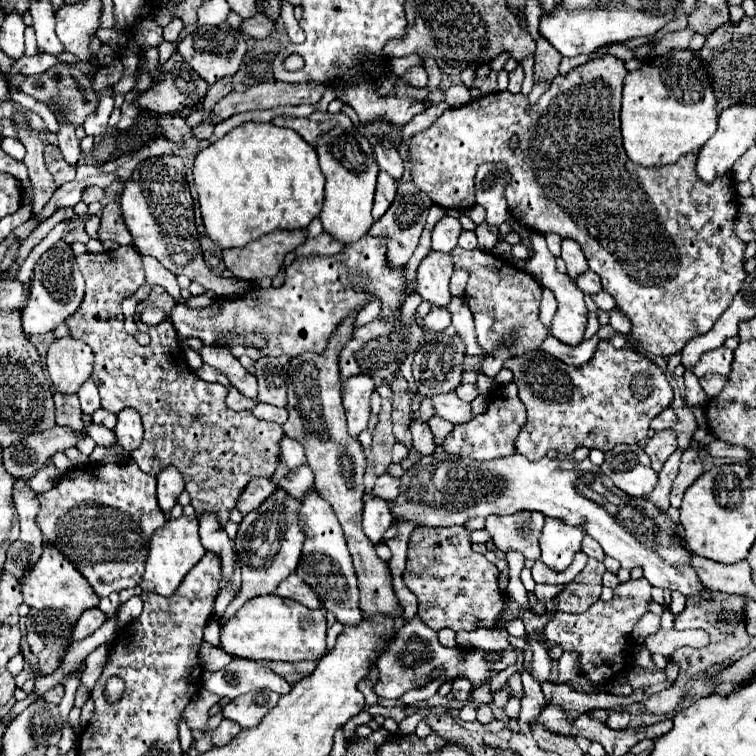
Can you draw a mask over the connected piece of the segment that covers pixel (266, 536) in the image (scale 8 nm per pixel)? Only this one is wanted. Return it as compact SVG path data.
M281 488L277 490L275 496L267 498L267 504L263 504L257 512L251 512L243 518L239 524L239 532L235 538L235 548L241 560L241 572L243 572L243 584L239 596L229 604L225 610L221 624L229 620L247 600L263 596L263 594L273 594L289 574L295 572L299 556L301 556L301 546L303 546L303 534L299 532L299 504L301 500L291 498L285 494Z

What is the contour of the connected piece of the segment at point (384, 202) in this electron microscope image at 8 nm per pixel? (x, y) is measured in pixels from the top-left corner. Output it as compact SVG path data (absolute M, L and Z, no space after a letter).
M379 170L375 204L373 204L373 218L375 220L379 220L387 212L387 208L391 206L391 202L395 198L395 192L397 192L397 182L391 176L387 176L387 172Z

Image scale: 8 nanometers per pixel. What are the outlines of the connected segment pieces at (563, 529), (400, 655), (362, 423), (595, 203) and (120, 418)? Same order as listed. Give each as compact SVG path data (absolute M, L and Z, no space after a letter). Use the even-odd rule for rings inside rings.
M545 520L539 536L541 562L555 572L563 572L575 552L579 552L583 536L583 528L567 528L567 524L559 524L559 520Z
M413 616L399 628L395 640L391 642L391 648L387 648L387 652L383 652L375 664L379 670L375 694L379 698L401 698L407 690L425 686L441 674L447 674L447 680L453 680L457 676L467 676L473 682L473 686L477 686L479 682L485 682L491 674L489 664L483 660L485 650L475 648L465 658L461 654L463 654L461 648L441 646L437 640L437 632L427 628L419 616Z
M351 376L343 380L343 406L347 412L347 430L353 438L357 438L369 422L371 410L369 410L369 398L375 390L375 380L371 376Z
M603 56L597 60L589 60L587 64L575 68L571 74L559 74L553 84L549 86L549 90L535 102L535 106L529 106L529 98L525 94L511 94L511 92L493 92L481 98L471 100L465 106L459 108L449 108L447 112L443 112L443 116L429 126L427 130L415 134L409 138L407 142L407 156L411 162L411 176L417 188L421 188L423 192L427 192L427 196L439 206L443 208L471 208L475 204L474 180L475 172L479 168L479 164L483 162L507 162L509 172L511 172L511 182L507 186L507 202L509 202L509 212L511 216L523 224L525 228L545 234L545 232L557 232L561 238L571 238L577 240L585 252L585 258L589 262L589 268L593 272L599 274L603 290L607 290L613 300L617 302L617 308L631 320L633 328L631 328L631 336L637 338L641 342L641 348L653 356L671 356L675 352L681 352L683 346L699 336L705 334L713 328L713 324L719 320L719 316L729 308L733 296L739 292L743 280L747 278L745 272L745 242L741 238L737 238L735 234L735 220L739 214L739 196L735 190L735 180L733 176L727 172L723 176L717 176L713 182L703 182L697 172L695 172L695 164L697 164L697 154L687 154L681 156L677 160L677 164L666 166L645 168L633 164L625 150L623 150L623 140L621 140L621 122L619 122L619 110L621 110L621 90L623 90L623 76L627 74L625 66L621 60L613 58L613 56ZM517 136L517 148L511 148L511 138Z
M125 408L117 414L115 434L127 452L139 446L139 442L143 440L143 426L141 426L141 416L135 408Z

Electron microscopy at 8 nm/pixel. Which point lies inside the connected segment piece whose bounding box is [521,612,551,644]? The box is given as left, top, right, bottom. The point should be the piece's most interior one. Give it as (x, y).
(533, 623)

